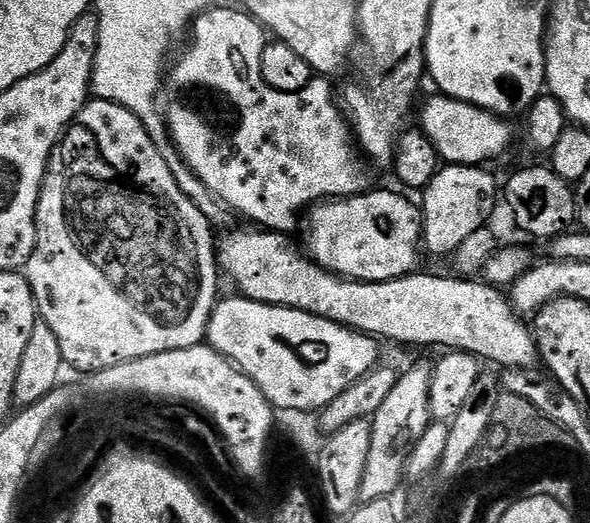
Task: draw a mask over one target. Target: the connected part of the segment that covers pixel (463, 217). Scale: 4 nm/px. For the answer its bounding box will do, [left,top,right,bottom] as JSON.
[422,165,501,255]

